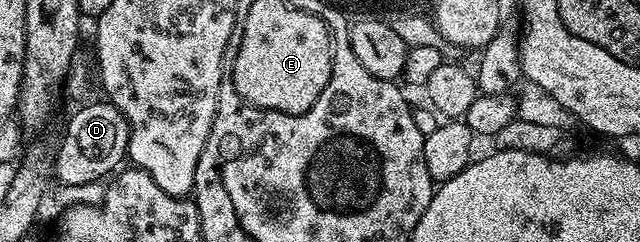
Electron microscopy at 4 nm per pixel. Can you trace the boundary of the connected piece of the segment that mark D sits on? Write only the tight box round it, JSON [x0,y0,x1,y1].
[53,100,129,186]

